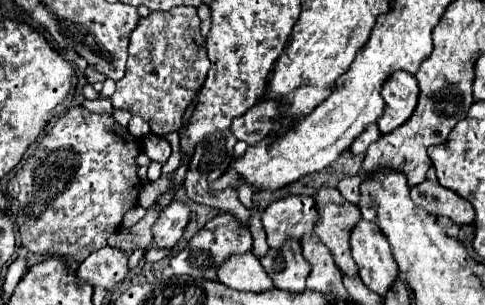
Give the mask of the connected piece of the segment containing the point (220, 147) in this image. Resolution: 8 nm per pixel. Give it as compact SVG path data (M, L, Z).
M219 130L219 132L215 132L215 134L205 136L201 142L197 142L197 144L195 144L195 152L193 152L193 156L191 156L191 162L189 162L187 176L185 176L185 180L183 180L183 188L185 188L187 198L191 198L193 202L227 210L227 212L235 214L237 220L241 220L243 224L247 224L247 220L249 220L249 210L239 202L237 192L235 192L233 188L227 188L227 190L223 190L223 192L211 192L211 190L209 190L209 184L213 182L213 178L219 178L219 176L223 174L223 170L227 170L229 162L233 160L233 146L235 146L235 142L237 142L237 138L233 136L231 130Z

